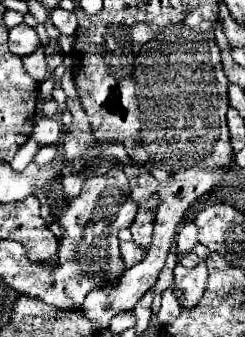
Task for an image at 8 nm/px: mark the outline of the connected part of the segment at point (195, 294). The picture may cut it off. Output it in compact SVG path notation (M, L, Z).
M201 262L197 268L183 268L181 264L177 264L175 268L175 290L181 290L179 296L179 306L181 308L195 308L205 292L205 284L207 284L207 266L205 262Z

